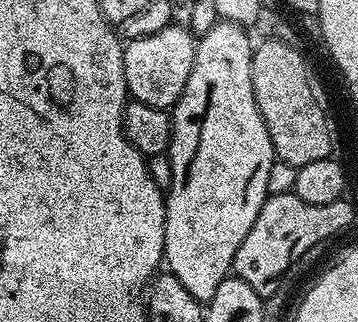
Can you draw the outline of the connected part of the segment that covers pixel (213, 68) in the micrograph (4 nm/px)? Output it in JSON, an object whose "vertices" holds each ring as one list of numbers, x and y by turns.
{"vertices":[[220,19,213,28,198,37,195,45,195,57,193,58,193,70,189,70,189,82,185,82,185,90,181,98,176,102,171,114,171,145,167,148,166,156,171,160,171,185,165,189,165,246,163,247,163,258,165,268,170,275,177,278,189,294,200,302,206,302,217,294,217,286,232,275,237,246,245,242,245,234,253,230,253,222,257,222,257,214,261,214,261,206,267,201,267,187,269,186,269,170,274,166,277,159,273,150,273,142,269,138,269,130,257,110,257,102,253,94,253,78,251,77,251,53,253,51,253,40,247,37,248,29,241,24,235,24,232,20]]}

